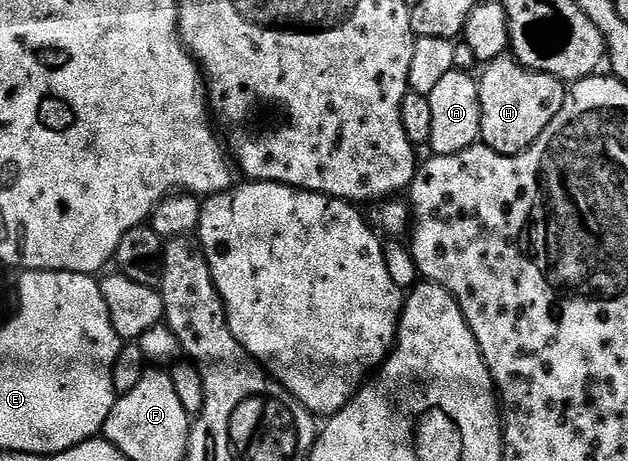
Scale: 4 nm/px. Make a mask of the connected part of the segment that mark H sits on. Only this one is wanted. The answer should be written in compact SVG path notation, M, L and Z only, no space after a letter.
M504 55L486 62L483 74L478 74L479 98L481 99L482 144L501 155L516 157L523 153L557 119L557 111L567 98L568 86L553 75L538 73L519 64L514 56Z

